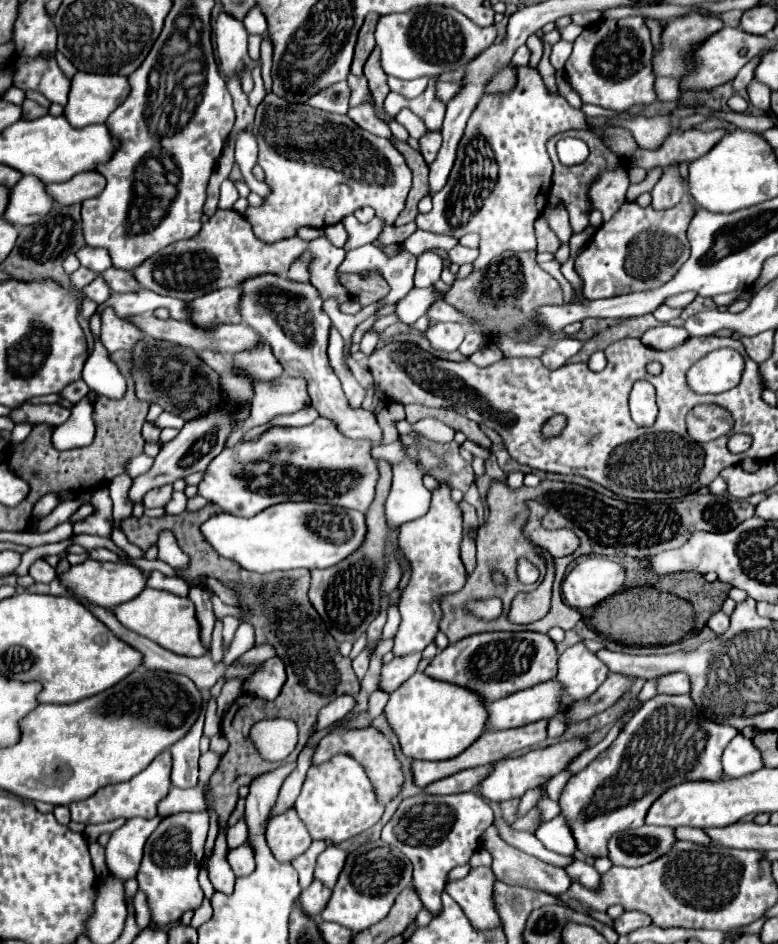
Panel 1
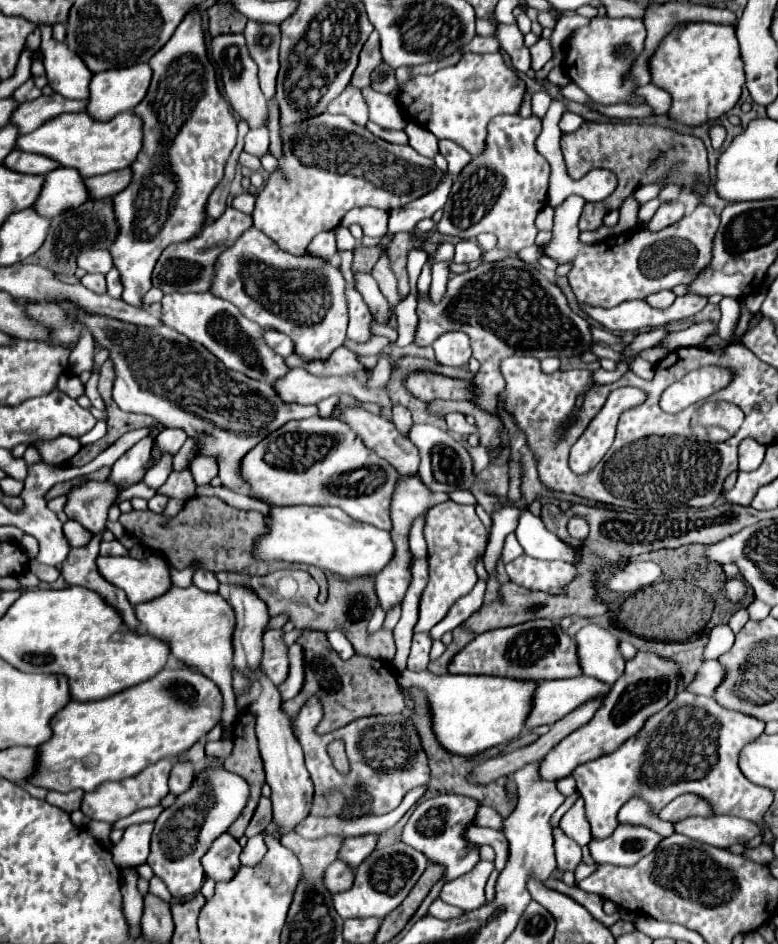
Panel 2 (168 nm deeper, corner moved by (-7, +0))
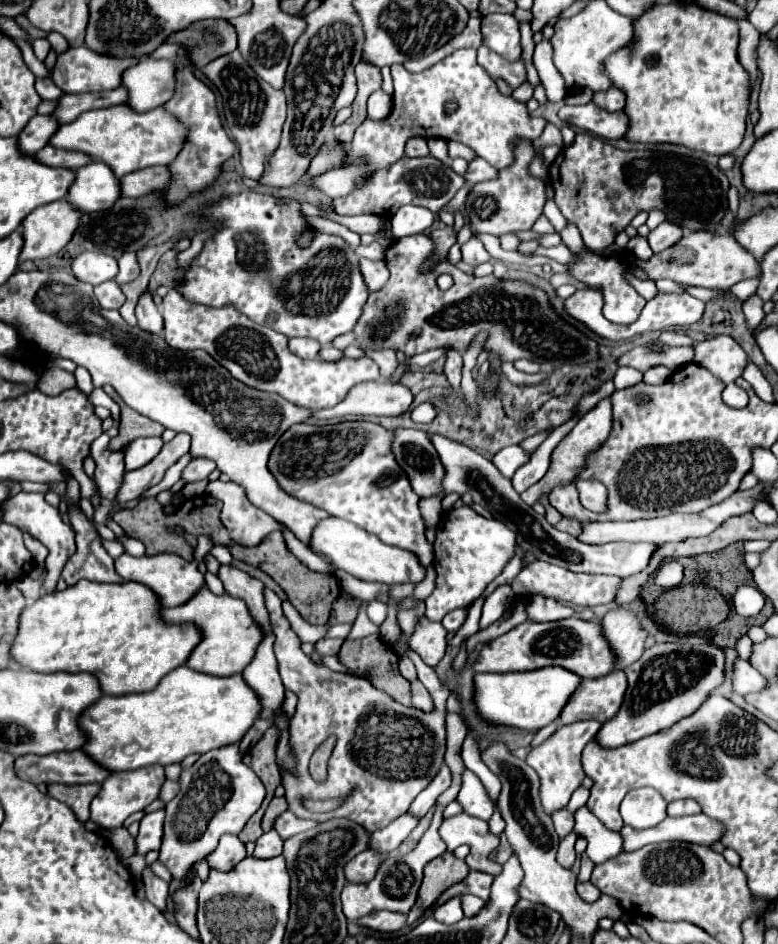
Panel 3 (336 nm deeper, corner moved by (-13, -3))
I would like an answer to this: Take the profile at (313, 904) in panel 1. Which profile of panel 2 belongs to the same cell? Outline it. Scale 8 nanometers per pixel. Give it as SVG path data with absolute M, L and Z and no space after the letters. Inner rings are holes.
M335 860L335 862L327 868L327 872L325 872L325 876L323 876L323 884L325 884L325 888L327 888L331 894L343 892L343 890L351 888L351 884L353 884L353 870L351 870L345 862Z

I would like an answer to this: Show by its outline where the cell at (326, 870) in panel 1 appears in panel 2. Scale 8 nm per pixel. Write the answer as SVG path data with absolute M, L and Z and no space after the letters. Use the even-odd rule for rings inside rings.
M369 834L369 836L359 836L359 838L347 838L341 844L339 856L345 864L351 864L351 868L357 868L375 848L377 836Z

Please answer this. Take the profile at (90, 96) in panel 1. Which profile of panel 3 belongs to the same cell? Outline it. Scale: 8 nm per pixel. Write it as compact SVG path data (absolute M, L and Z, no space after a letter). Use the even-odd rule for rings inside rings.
M143 59L123 73L123 85L129 89L129 105L135 111L149 111L165 105L173 97L177 79L177 63L171 59Z

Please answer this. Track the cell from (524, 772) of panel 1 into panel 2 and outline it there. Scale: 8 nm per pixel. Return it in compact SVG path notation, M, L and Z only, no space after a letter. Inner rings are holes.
M637 652L637 656L627 662L621 678L611 686L611 692L605 696L603 706L597 710L593 720L581 726L579 730L571 732L567 738L559 742L559 746L549 750L545 758L539 760L539 778L557 782L561 778L571 776L571 772L579 764L591 762L603 754L613 752L627 738L635 736L651 714L659 712L663 706L667 706L669 700L675 698L677 678L679 678L677 664L649 652Z

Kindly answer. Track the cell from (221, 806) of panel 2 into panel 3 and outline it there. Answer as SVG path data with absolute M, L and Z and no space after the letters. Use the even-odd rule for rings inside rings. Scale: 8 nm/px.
M239 745L203 753L179 777L179 793L165 805L165 837L159 859L169 867L175 879L185 879L191 867L207 857L225 833L237 835L251 815L261 807L265 787L261 779L241 761Z

